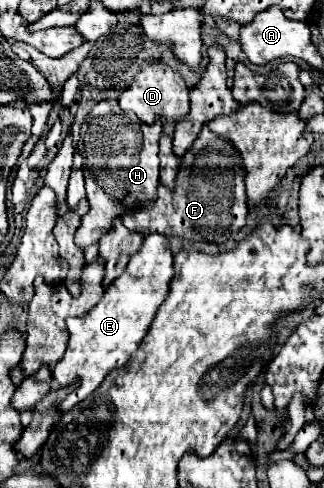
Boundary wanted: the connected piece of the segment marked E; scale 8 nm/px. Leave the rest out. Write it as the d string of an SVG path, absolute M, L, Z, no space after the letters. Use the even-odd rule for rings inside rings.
M147 236L143 240L143 246L141 250L129 260L125 272L115 278L107 288L105 288L105 294L101 298L101 302L89 310L85 316L81 318L67 318L67 328L69 328L69 344L67 344L67 350L63 354L63 358L53 366L53 380L57 386L61 388L67 388L67 386L73 386L73 390L65 396L65 400L59 404L57 412L59 414L65 414L69 408L73 408L77 402L85 400L85 396L89 396L101 382L103 378L113 370L113 368L123 368L129 358L135 354L135 350L139 348L143 336L147 334L149 330L149 324L157 312L157 308L161 306L161 302L165 300L167 296L167 288L169 288L169 280L173 278L173 254L169 250L169 240L165 240L165 236Z

